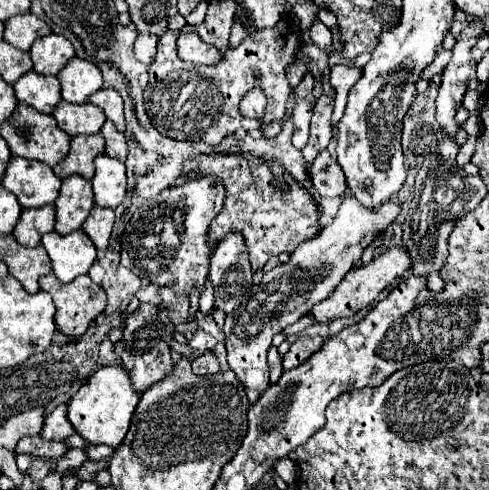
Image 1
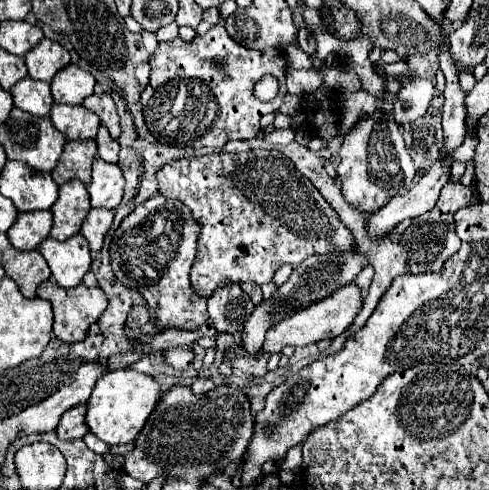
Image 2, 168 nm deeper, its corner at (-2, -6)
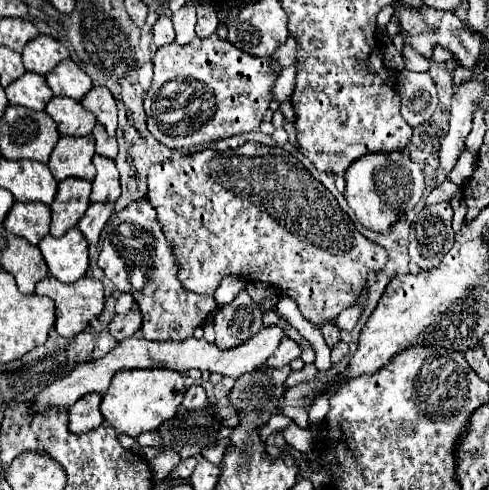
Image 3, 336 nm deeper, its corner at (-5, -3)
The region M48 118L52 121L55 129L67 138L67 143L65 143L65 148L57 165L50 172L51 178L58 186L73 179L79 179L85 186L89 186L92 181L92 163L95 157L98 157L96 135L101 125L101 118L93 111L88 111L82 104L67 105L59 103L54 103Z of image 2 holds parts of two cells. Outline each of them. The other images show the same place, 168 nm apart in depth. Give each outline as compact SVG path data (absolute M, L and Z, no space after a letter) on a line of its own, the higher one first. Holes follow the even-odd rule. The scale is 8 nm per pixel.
M54 103L49 117L55 129L69 141L96 139L101 118L85 106Z
M96 139L67 140L55 169L50 172L51 178L58 186L73 179L89 186L95 157L98 157Z

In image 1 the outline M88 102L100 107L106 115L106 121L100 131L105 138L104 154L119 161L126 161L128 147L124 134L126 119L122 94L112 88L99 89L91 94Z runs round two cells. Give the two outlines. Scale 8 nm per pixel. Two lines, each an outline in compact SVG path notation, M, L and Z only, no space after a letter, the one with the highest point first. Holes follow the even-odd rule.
M99 89L91 94L88 102L93 103L96 107L100 107L105 112L106 119L113 121L114 128L117 132L124 133L126 129L126 119L124 116L124 104L122 94L115 89Z
M106 119L101 127L102 136L105 138L104 154L119 161L126 161L128 154L127 140L124 133L117 132L113 121Z

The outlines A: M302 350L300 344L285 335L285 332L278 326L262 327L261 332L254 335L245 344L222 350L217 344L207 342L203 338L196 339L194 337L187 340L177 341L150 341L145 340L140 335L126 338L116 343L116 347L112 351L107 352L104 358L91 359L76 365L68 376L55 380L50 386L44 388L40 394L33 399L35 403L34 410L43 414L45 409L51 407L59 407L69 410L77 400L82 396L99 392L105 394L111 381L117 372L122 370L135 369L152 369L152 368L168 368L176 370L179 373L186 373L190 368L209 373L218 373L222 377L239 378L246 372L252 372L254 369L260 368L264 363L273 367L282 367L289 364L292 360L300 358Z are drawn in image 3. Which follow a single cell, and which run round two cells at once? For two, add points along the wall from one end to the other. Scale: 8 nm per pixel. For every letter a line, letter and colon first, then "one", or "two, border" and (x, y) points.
A: two, border (285, 335), (266, 359), (267, 362)

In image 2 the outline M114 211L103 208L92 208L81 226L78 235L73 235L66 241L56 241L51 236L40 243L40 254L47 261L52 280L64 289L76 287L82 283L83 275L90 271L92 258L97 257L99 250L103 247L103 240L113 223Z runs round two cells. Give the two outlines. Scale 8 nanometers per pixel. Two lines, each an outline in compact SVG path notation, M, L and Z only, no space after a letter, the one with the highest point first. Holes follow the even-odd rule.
M92 208L81 226L81 235L88 241L92 258L97 257L103 247L103 240L113 223L114 211L103 208Z
M81 233L66 241L56 241L50 236L40 243L39 250L47 261L52 280L64 289L81 284L83 275L90 271L92 256L88 241Z

